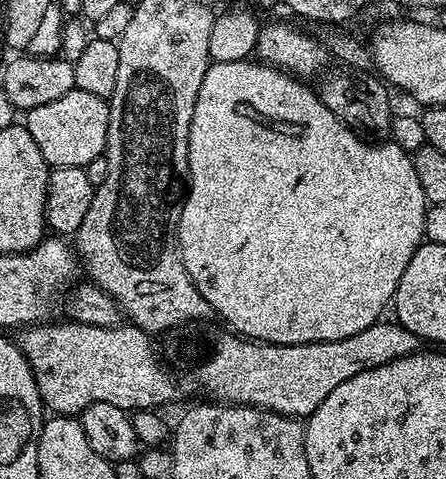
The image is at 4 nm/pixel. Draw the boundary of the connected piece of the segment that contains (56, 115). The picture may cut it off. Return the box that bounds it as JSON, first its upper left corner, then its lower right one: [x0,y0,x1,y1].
[24,89,110,169]

